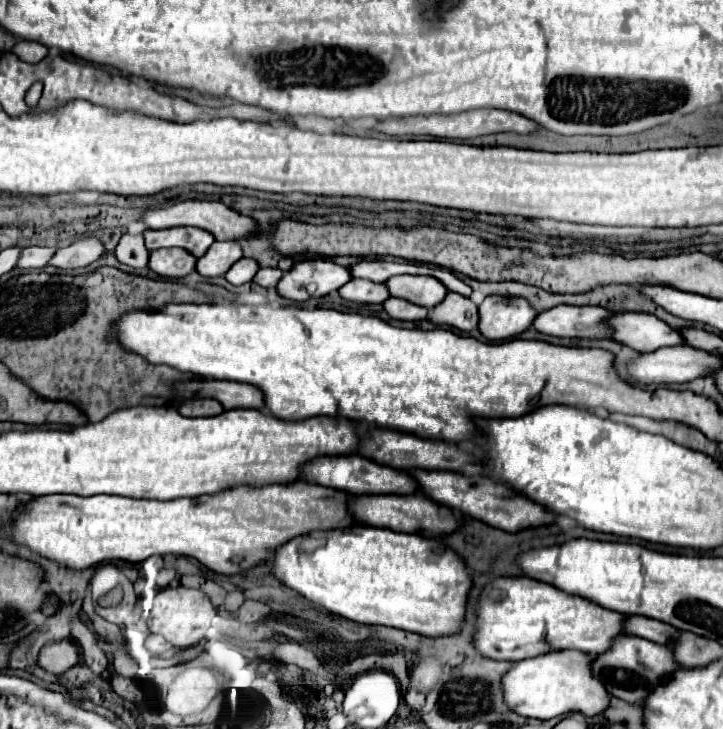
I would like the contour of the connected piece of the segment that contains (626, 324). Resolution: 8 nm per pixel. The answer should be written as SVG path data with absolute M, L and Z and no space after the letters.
M622 312L610 318L614 334L612 338L634 348L636 352L652 352L662 346L682 346L684 338L672 330L666 322L652 314Z

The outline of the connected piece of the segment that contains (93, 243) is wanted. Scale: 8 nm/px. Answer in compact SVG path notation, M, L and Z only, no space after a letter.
M84 236L66 248L58 248L50 260L56 268L86 268L106 252L104 244L96 236Z

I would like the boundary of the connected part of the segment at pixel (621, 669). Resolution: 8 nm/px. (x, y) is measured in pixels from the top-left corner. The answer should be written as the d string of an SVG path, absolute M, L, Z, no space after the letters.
M630 634L616 636L612 646L604 654L598 654L590 664L592 676L596 676L612 696L640 704L644 696L652 690L652 686L674 672L674 668L678 668L678 664L672 660L672 652L668 650L668 646L660 646L656 642L648 642Z

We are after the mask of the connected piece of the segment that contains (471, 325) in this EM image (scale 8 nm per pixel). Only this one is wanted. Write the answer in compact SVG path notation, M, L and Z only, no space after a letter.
M448 292L444 302L432 308L428 320L434 324L446 324L446 326L470 332L478 328L478 306L466 296Z

